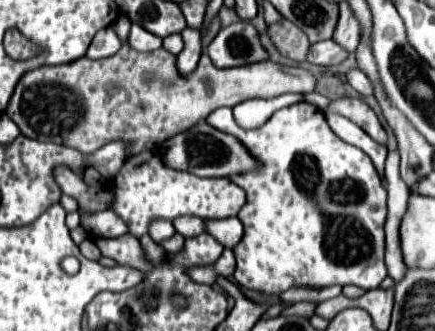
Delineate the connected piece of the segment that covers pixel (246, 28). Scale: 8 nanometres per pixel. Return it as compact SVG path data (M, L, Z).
M248 21L220 29L208 45L208 55L218 67L240 67L268 59L268 53L260 45L258 31Z

